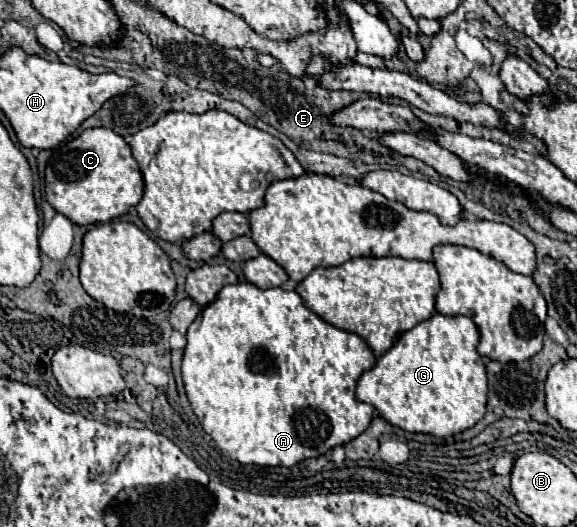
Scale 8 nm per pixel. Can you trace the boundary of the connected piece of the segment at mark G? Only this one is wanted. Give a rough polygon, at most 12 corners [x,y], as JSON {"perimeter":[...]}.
{"perimeter":[[433,314],[359,376],[389,424],[441,438],[485,414],[471,318]]}

